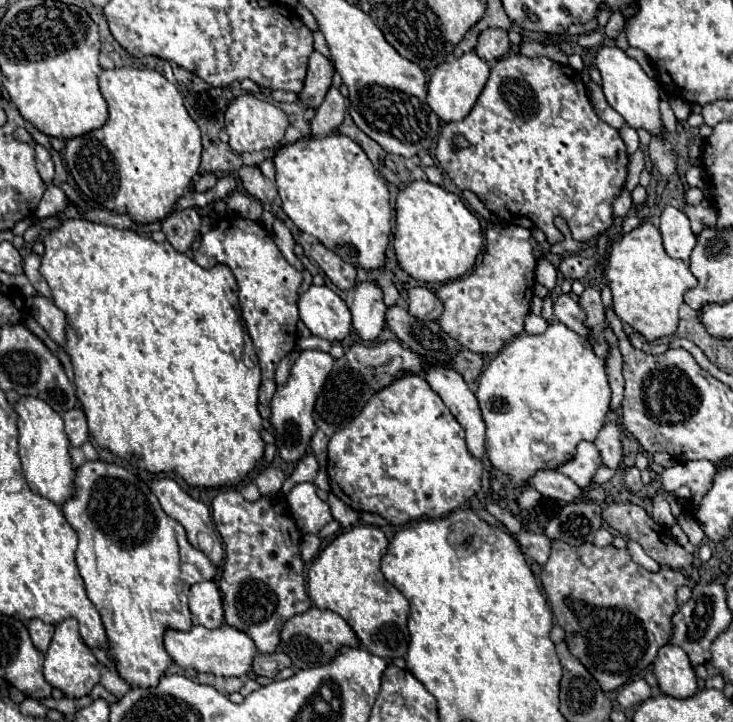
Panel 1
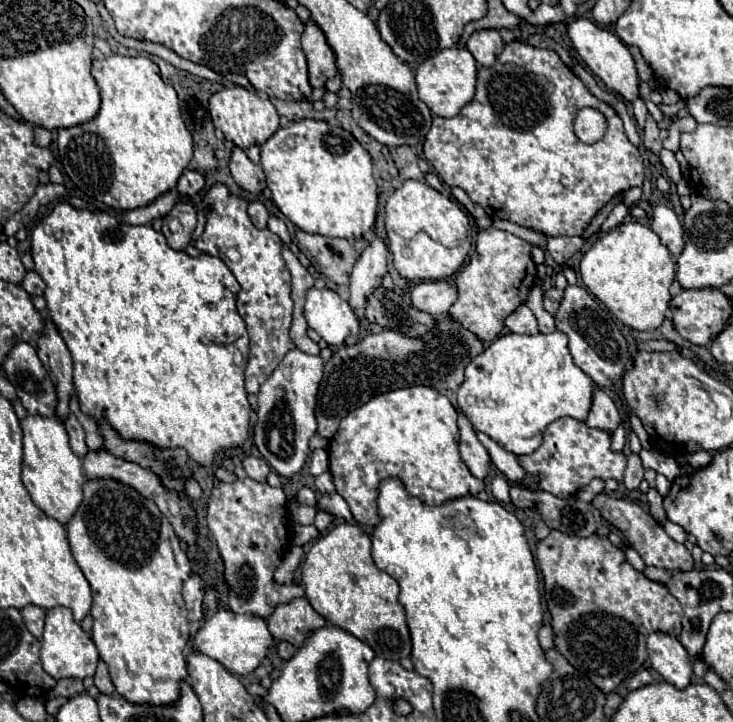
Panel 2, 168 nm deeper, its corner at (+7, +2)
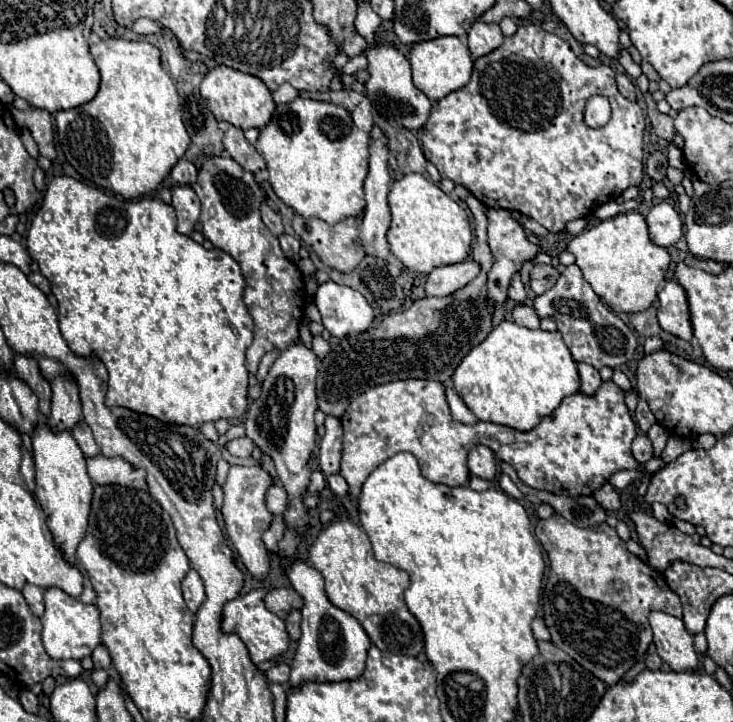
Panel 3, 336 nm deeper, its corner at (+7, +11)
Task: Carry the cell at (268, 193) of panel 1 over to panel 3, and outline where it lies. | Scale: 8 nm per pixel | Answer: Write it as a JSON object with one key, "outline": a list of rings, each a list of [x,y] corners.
{"outline":[[[230,126],[226,130],[226,134],[224,134],[224,148],[230,154],[230,158],[234,158],[246,172],[258,172],[258,170],[266,168],[262,156],[256,152],[256,148],[252,144],[246,142],[244,132],[240,128]]]}

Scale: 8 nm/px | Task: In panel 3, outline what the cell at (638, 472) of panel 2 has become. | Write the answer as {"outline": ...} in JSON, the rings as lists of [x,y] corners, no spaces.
{"outline":[[[640,434],[640,436],[634,438],[634,442],[632,442],[632,456],[640,464],[640,470],[644,470],[642,466],[652,458],[652,444],[650,444],[646,434]]]}

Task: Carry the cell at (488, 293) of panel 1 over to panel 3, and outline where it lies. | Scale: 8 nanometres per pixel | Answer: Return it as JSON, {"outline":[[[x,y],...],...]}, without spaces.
{"outline":[[[488,210],[488,246],[492,250],[492,258],[494,264],[488,272],[488,280],[486,280],[486,302],[488,306],[496,306],[496,304],[504,304],[508,298],[508,286],[512,282],[512,276],[522,268],[524,262],[534,260],[534,256],[538,254],[538,246],[528,242],[524,228],[510,216],[508,210]]]}

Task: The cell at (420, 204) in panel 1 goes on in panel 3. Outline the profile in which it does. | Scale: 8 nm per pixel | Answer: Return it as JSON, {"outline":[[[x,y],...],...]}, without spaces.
{"outline":[[[406,174],[392,184],[388,194],[392,210],[392,226],[388,230],[388,244],[392,254],[406,270],[428,274],[438,266],[464,262],[470,254],[472,228],[466,210],[444,194],[438,184],[422,174]]]}

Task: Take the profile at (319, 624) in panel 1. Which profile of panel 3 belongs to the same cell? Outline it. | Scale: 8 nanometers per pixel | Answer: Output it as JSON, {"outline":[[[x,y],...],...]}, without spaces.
{"outline":[[[292,586],[290,588],[274,588],[272,592],[266,594],[264,602],[266,602],[266,608],[272,614],[276,614],[278,618],[286,618],[288,612],[302,608],[302,598]]]}

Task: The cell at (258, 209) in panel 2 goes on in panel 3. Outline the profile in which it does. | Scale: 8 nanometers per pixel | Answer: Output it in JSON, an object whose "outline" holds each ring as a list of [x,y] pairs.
{"outline":[[[266,202],[260,204],[260,214],[262,214],[262,222],[268,226],[268,230],[274,234],[274,236],[280,236],[284,234],[284,226],[282,226],[282,218],[278,212],[270,210]]]}

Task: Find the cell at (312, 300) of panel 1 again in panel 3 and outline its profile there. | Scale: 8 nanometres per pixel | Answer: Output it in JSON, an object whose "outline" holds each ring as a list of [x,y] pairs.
{"outline":[[[332,280],[318,286],[314,304],[322,316],[324,328],[336,338],[350,332],[364,332],[374,320],[372,306],[360,292]]]}

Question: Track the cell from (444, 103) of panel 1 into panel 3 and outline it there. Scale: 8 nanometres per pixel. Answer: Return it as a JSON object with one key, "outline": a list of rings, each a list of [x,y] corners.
{"outline":[[[442,36],[440,40],[428,40],[424,44],[414,44],[410,50],[412,78],[418,90],[422,90],[430,100],[442,100],[450,92],[464,88],[472,74],[472,56],[468,52],[466,38]]]}

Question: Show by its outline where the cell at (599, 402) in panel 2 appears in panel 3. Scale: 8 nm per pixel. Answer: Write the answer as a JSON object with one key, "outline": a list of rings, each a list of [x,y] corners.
{"outline":[[[578,364],[578,372],[580,372],[580,380],[582,380],[580,392],[586,394],[586,396],[594,396],[596,390],[600,388],[600,384],[602,384],[598,370],[592,368],[590,364]]]}

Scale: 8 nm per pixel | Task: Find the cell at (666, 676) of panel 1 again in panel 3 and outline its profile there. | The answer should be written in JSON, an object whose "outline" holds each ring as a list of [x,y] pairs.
{"outline":[[[652,612],[648,620],[654,630],[658,656],[674,672],[694,670],[698,666],[698,654],[692,646],[692,636],[684,628],[684,622],[664,612]]]}

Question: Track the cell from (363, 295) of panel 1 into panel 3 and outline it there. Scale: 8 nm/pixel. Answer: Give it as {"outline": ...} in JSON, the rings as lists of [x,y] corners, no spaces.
{"outline":[[[374,126],[370,132],[372,144],[370,144],[370,172],[364,180],[364,192],[366,192],[366,210],[364,210],[364,220],[360,226],[360,242],[362,248],[368,256],[388,260],[390,258],[390,244],[386,240],[386,234],[390,230],[390,208],[388,208],[388,190],[390,190],[390,174],[388,174],[388,148],[386,148],[386,138],[384,134]]]}

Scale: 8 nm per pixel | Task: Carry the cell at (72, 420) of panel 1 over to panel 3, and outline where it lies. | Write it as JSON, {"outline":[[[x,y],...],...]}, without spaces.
{"outline":[[[80,420],[80,422],[72,428],[72,436],[76,438],[76,442],[78,442],[78,446],[80,446],[80,450],[84,452],[86,458],[88,458],[88,456],[96,456],[96,452],[100,452],[98,446],[96,446],[96,442],[94,442],[92,430],[88,428],[88,424],[86,424],[84,420]]]}

